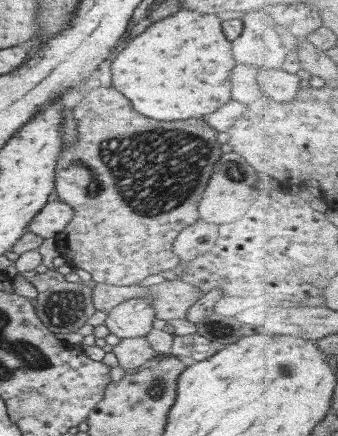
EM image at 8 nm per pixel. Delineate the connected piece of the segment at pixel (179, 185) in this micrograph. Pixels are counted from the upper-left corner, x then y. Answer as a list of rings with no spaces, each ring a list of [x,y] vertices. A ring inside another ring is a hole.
[[[98,86],[88,90],[84,98],[74,106],[72,116],[76,120],[76,141],[72,142],[70,148],[62,148],[56,159],[52,191],[52,194],[58,196],[57,200],[68,204],[73,210],[68,224],[54,236],[59,256],[68,266],[81,268],[90,274],[91,300],[95,310],[108,313],[114,306],[121,305],[130,298],[142,296],[150,298],[154,318],[165,321],[185,318],[187,310],[201,296],[201,290],[195,285],[182,279],[164,280],[163,283],[148,287],[137,283],[150,274],[163,274],[180,261],[172,253],[172,243],[180,230],[199,219],[196,204],[200,192],[204,190],[212,174],[214,162],[220,158],[220,144],[216,142],[216,132],[200,118],[182,122],[148,120],[136,114],[130,108],[128,100],[114,87]]]

